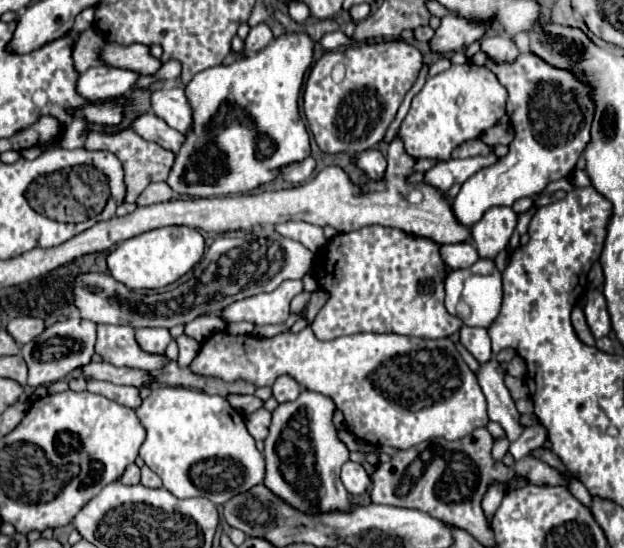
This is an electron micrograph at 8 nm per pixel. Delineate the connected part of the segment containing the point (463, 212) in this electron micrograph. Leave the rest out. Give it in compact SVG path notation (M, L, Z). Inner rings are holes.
M477 52L471 62L487 66L507 88L507 114L511 116L515 140L509 144L505 158L473 174L453 198L451 210L455 220L467 228L479 222L491 206L511 206L519 198L539 194L549 182L567 178L589 142L593 116L589 86L575 80L569 70L553 68L531 52L521 52L513 64L495 64L485 52Z

